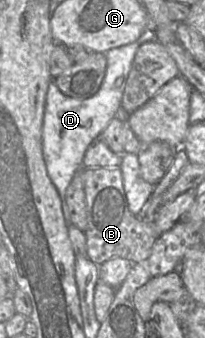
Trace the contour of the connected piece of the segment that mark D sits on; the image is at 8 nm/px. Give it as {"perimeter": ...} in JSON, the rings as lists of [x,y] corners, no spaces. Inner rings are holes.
{"perimeter":[[[149,23],[148,28],[144,30],[142,35],[133,43],[112,48],[105,53],[107,58],[107,68],[103,82],[95,95],[86,99],[77,99],[63,94],[55,81],[52,80],[47,91],[45,112],[43,119],[43,155],[47,167],[48,175],[55,185],[62,201],[62,209],[64,205],[64,194],[71,183],[75,173],[83,168],[82,162],[84,155],[91,142],[101,136],[110,121],[116,116],[117,112],[122,108],[122,98],[129,72],[132,67],[138,48],[145,42],[155,40],[155,25]]]}

